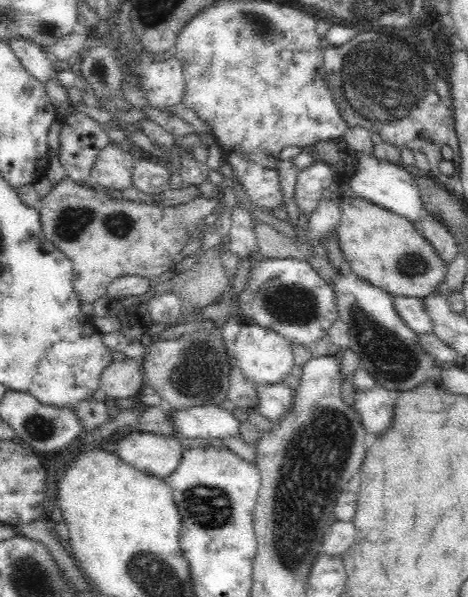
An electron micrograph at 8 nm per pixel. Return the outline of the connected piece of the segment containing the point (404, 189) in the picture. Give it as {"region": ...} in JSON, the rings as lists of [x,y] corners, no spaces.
{"region":[[[366,153],[357,154],[356,164],[359,164],[358,171],[349,182],[356,198],[404,216],[416,229],[418,222],[424,218],[426,213],[422,205],[420,186],[414,178],[414,172],[401,164],[386,160],[379,161],[376,157],[366,155]]]}

